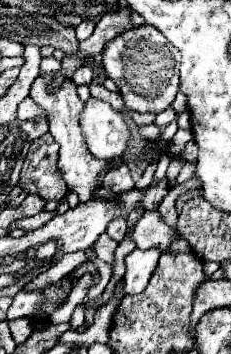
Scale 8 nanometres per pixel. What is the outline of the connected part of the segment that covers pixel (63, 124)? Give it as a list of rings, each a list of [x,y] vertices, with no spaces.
[[[41,75],[35,79],[33,87],[31,87],[31,97],[33,101],[45,109],[47,117],[49,117],[49,133],[53,135],[53,139],[59,143],[59,171],[63,173],[63,179],[67,183],[67,187],[79,195],[79,201],[81,203],[87,203],[91,199],[95,199],[95,189],[99,187],[99,175],[105,173],[105,171],[111,171],[115,169],[113,165],[113,159],[107,159],[107,161],[101,161],[97,157],[93,157],[89,153],[89,149],[85,147],[85,141],[83,141],[83,135],[81,135],[81,127],[77,123],[77,115],[81,113],[81,107],[83,107],[83,101],[79,99],[77,95],[77,87],[73,81],[65,83],[65,87],[61,87],[61,91],[49,95],[49,91],[45,91],[45,83],[49,83],[53,75]]]

